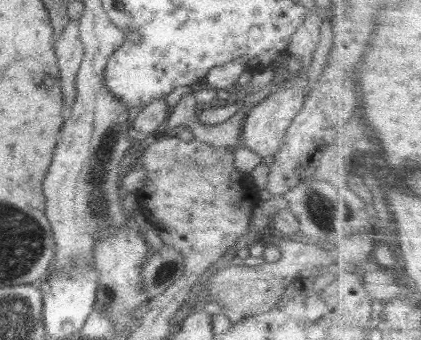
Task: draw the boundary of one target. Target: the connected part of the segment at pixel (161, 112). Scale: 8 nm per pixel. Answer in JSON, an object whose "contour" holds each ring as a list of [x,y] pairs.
{"contour":[[[156,98],[149,102],[145,108],[134,113],[133,129],[139,143],[154,137],[154,131],[169,118],[166,98]]]}

